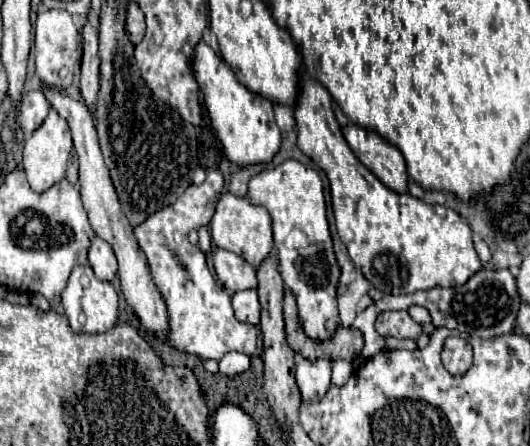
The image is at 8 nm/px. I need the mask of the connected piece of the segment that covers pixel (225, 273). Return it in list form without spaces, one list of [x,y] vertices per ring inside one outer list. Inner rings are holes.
[[[216,248],[212,252],[212,262],[214,262],[214,270],[216,270],[218,280],[224,284],[224,288],[230,294],[258,286],[256,270],[238,254]]]

